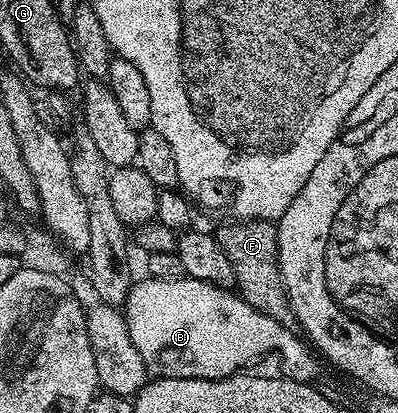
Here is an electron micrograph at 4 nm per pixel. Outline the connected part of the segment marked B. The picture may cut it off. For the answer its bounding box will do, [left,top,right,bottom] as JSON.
[124,276,319,384]

